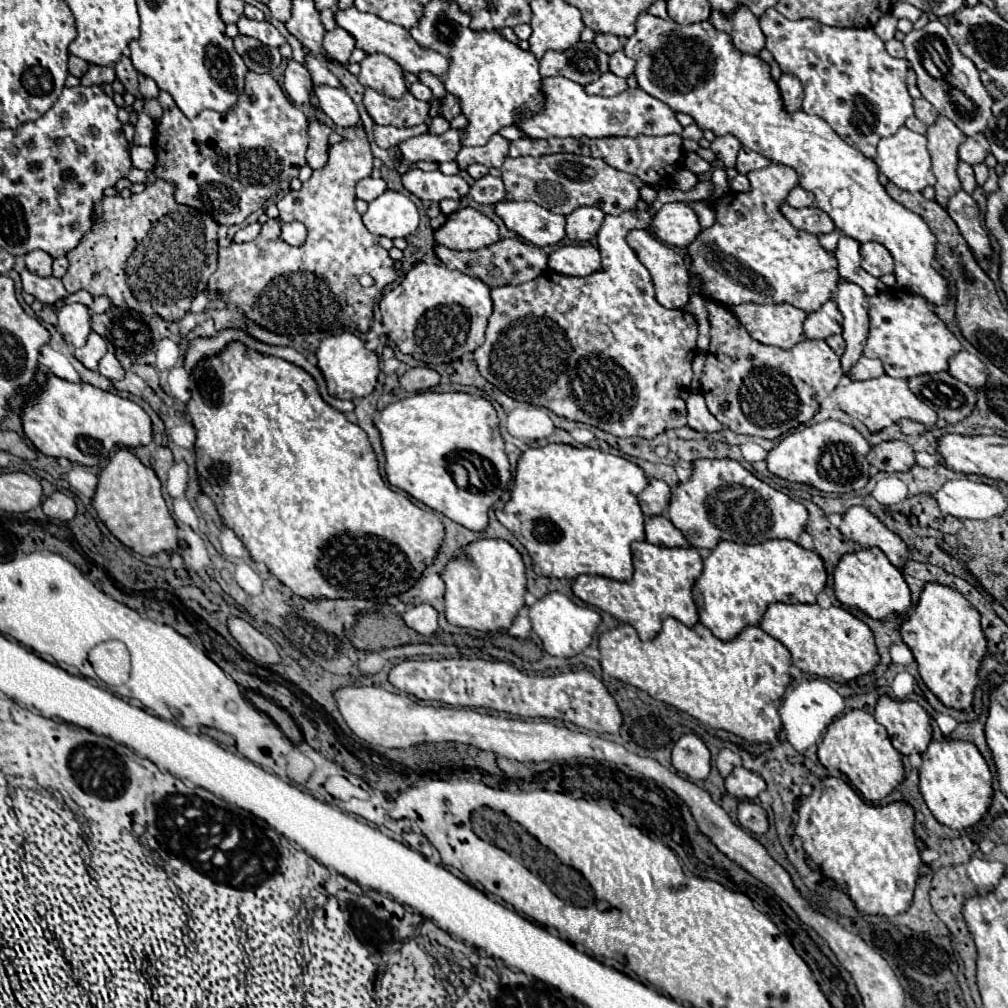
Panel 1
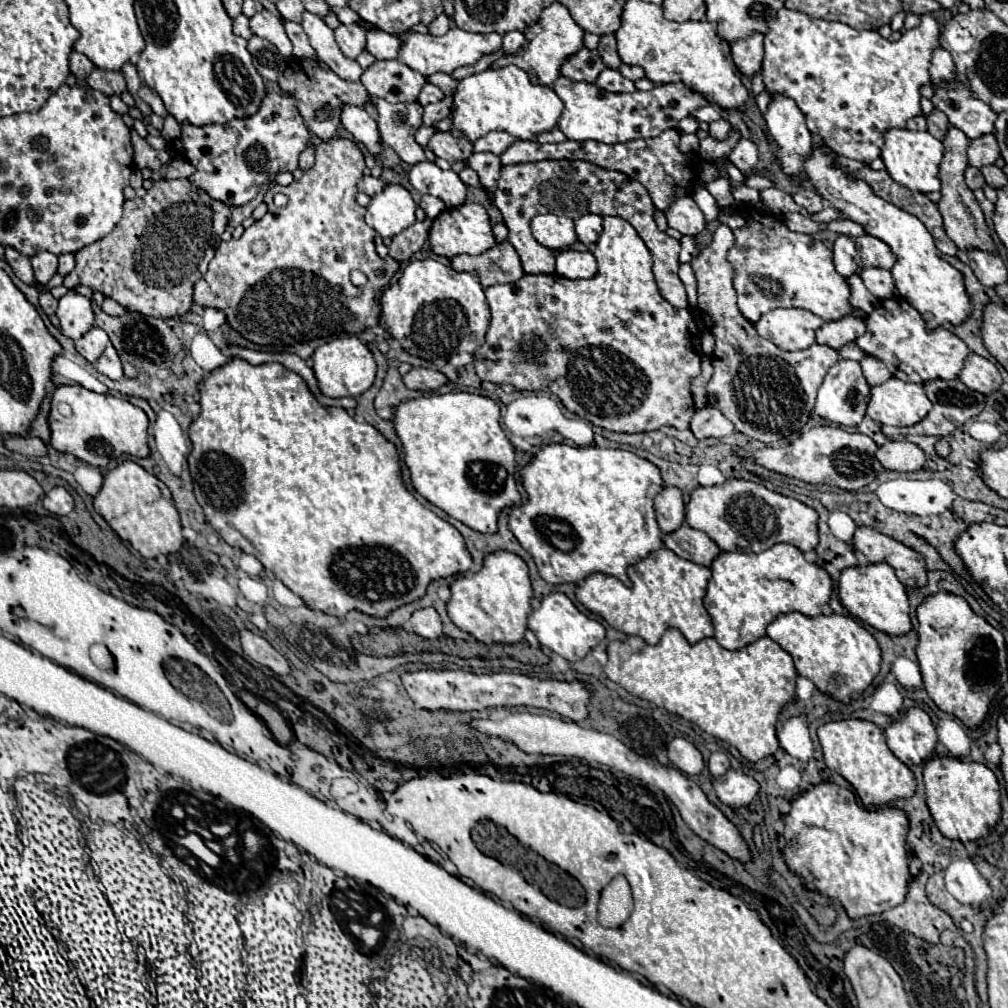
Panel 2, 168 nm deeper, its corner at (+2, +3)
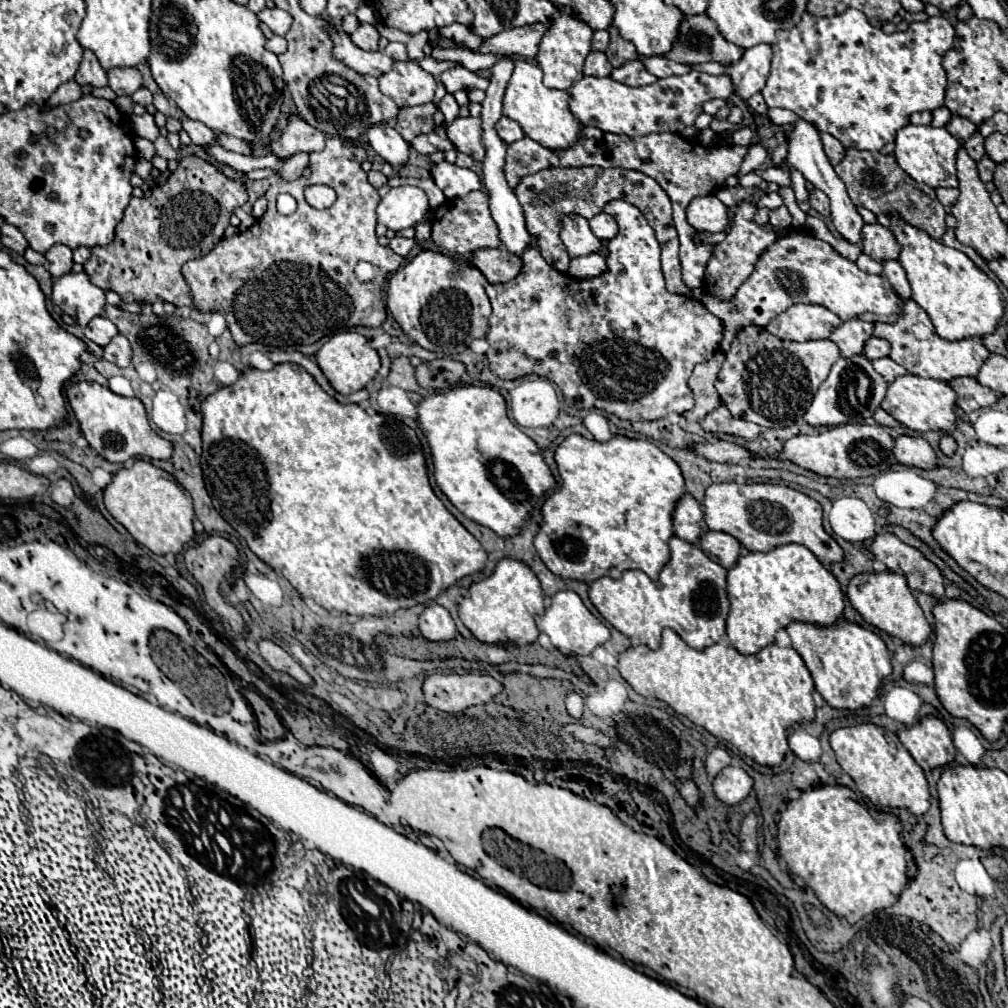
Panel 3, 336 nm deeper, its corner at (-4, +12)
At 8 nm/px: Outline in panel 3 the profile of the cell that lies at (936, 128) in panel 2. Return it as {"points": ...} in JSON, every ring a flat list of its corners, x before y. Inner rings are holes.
{"points":[[952,114,950,122,946,124,946,130,948,130,956,140,966,142,966,140,970,138,970,134,972,134,974,130,978,130,978,128,976,128,976,124,970,122,968,118,962,118,962,116,958,116,958,114]]}

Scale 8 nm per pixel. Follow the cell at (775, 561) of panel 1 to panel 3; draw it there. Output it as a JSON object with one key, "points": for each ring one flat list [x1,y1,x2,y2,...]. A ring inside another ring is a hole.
{"points":[[782,544,770,552,744,552,728,570,730,614,726,636,740,654,756,654,774,642,774,634,792,620,830,626,842,618,844,594,834,574,800,544]]}

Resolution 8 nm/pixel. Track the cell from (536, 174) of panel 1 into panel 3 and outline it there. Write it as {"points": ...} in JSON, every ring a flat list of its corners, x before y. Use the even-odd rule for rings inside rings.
{"points":[[584,166,584,168,544,168,536,174,524,176,514,194,524,208,526,228,532,238,536,238,536,248,542,258,560,272,568,270,570,256,564,250,564,244,558,236,558,224,564,214,582,214,584,218,592,218,594,214,602,212,606,200,628,200,634,204,650,226,656,232,656,238,662,246,662,272,666,278,666,290,682,296,690,296,690,288,682,280,682,264,680,264,680,242,672,222,672,204,670,198,652,178,640,174,638,170,624,170,624,168,600,168,600,166]]}

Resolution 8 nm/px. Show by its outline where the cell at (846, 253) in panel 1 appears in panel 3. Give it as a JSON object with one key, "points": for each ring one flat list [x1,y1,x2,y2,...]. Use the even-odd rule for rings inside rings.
{"points":[[886,260,882,266,884,266,882,276,890,282,890,286,896,290,896,294,900,298,910,298,912,290,910,290,910,284,906,280,906,272,900,266,900,262,898,260]]}

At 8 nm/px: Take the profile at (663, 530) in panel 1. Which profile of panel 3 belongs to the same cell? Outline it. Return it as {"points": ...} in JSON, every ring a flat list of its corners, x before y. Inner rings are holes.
{"points":[[708,530,702,534,698,546,702,548,702,552,712,558,716,564,724,566,726,570,732,568,736,564,736,558,742,554,742,546,736,538,732,538,726,532,714,532]]}

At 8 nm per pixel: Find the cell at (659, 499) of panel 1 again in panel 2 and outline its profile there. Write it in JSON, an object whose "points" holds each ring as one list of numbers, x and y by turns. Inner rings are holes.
{"points":[[664,487,664,491,656,497,654,509,656,509,660,531,664,535,668,535,670,531,676,531,684,523,686,505,684,505,682,493,676,487]]}

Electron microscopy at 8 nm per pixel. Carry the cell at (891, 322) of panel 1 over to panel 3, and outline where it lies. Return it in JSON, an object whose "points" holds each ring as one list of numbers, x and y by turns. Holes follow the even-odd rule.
{"points":[[904,300,898,320,892,324,878,322,876,330,874,330,876,338,884,338,890,342,890,358,894,362,898,362,900,366,904,366,910,374,916,374,922,378,934,378,934,380,942,380,942,382,948,382,958,376,974,378,978,374,982,362,990,356,990,352,986,350,986,346,982,344,980,338,962,338,956,342,948,342,944,338,936,338,934,330,926,338,920,338,920,334,916,334,916,328,920,324,924,326,924,330,932,330,932,322,930,322,928,314,924,314,924,310,920,310,920,306,916,302]]}

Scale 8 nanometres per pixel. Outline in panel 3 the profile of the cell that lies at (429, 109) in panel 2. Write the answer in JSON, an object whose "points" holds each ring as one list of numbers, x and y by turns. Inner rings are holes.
{"points":[[428,102,422,106,414,106,414,108,402,108,398,114,398,122,396,122,396,130,404,136,404,140,412,140,412,136,416,134,428,134,434,128,434,116,436,112,436,104]]}

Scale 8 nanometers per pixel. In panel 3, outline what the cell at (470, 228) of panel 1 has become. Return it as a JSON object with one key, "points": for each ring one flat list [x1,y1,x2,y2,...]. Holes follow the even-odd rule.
{"points":[[476,190,464,198,454,198,446,200,432,218,432,240,450,252,456,254,468,254,478,248,498,248,500,246,500,236,498,236,498,226,490,216,488,210,488,194,482,190]]}

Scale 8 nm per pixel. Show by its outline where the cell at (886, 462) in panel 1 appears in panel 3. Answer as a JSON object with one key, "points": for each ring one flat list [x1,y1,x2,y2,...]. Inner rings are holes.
{"points":[[898,436,894,456,900,464,930,470,936,466,934,448,920,436]]}

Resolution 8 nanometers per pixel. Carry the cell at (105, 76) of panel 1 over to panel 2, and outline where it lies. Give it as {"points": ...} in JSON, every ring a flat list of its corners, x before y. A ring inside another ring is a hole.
{"points":[[94,69,90,73,90,77,86,79,86,83,96,89,102,91,106,97,112,95,122,95,126,91,126,81,124,75,120,71,102,71,102,69]]}

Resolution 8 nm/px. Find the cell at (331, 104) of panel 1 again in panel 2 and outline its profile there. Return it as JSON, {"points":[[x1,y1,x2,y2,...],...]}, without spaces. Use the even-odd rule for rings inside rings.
{"points":[[344,107,342,109,342,125,348,129,356,141,360,141,370,155,380,157,384,151,382,139,378,135,378,125,376,121,360,107]]}

